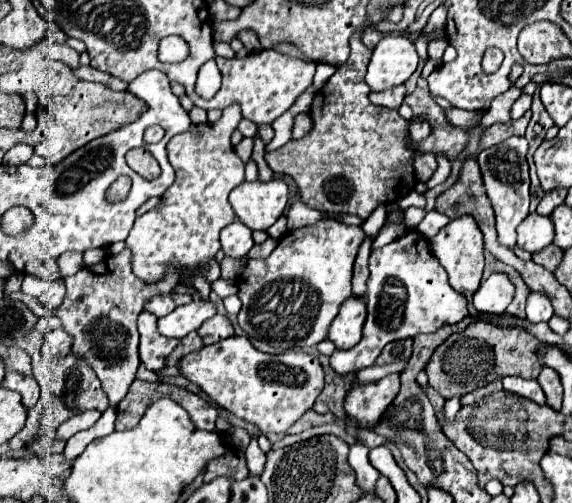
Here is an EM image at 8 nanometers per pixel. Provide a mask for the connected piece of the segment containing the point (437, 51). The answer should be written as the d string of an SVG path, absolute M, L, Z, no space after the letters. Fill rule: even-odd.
M433 38L431 42L429 42L429 58L433 58L433 60L441 60L441 56L443 56L443 52L445 52L445 48L449 46L449 42L445 40L445 38Z

